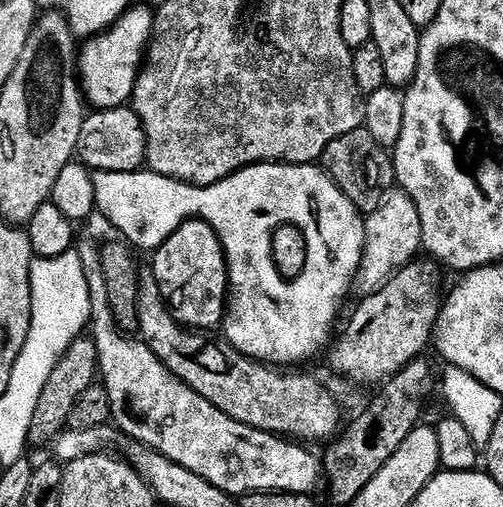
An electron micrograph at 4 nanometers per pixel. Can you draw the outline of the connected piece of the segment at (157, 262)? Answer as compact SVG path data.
M188 219L163 245L152 252L151 266L157 282L162 285L173 283L173 295L168 296L167 302L173 309L180 323L199 331L212 332L220 328L225 321L227 300L229 297L229 262L225 259L225 247L217 236L217 230L203 219Z

